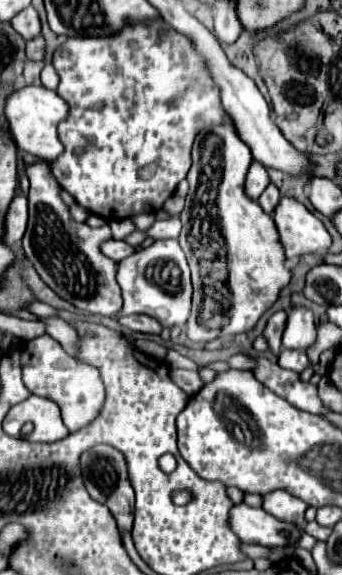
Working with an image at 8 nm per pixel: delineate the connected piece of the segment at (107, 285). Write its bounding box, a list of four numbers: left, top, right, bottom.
[23,164,121,318]

